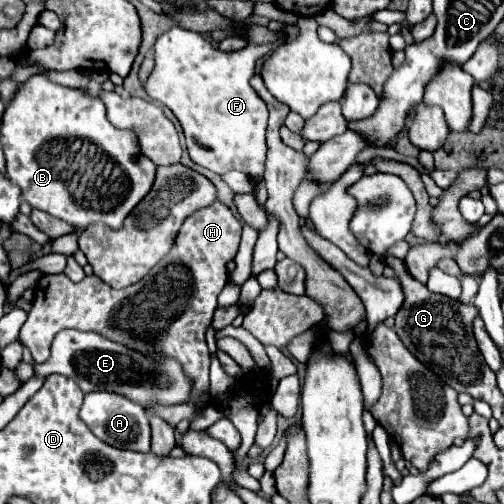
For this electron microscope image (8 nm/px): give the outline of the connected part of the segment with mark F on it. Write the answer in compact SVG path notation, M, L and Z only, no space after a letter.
M172 26L156 38L154 70L144 88L152 100L162 102L174 112L182 124L188 154L196 164L216 174L238 170L258 178L264 172L268 108L250 88L250 78L254 76L256 60L282 44L280 41L275 46L246 46L236 52L224 52L214 48L202 34L180 26Z

